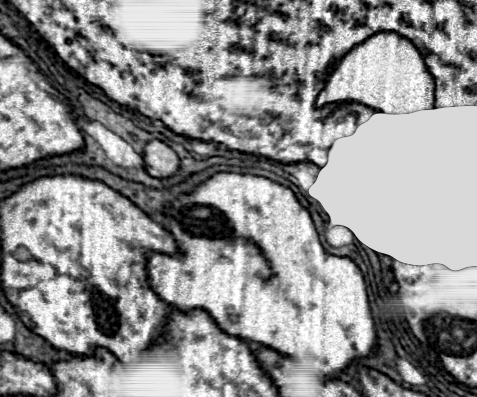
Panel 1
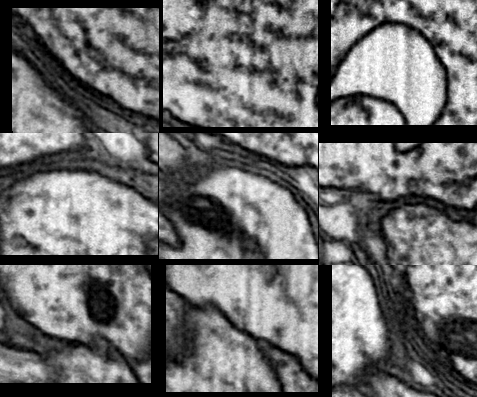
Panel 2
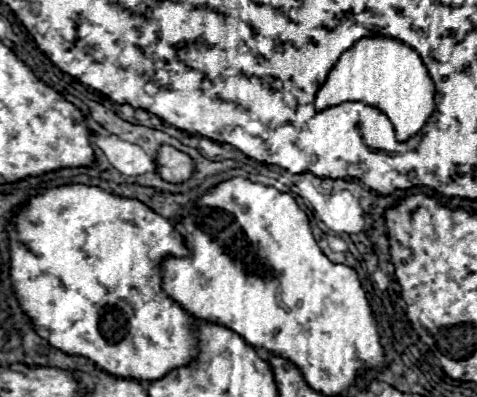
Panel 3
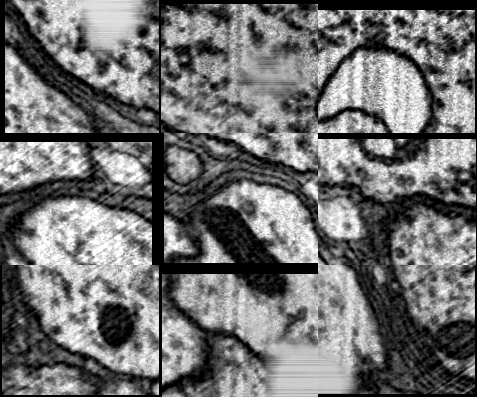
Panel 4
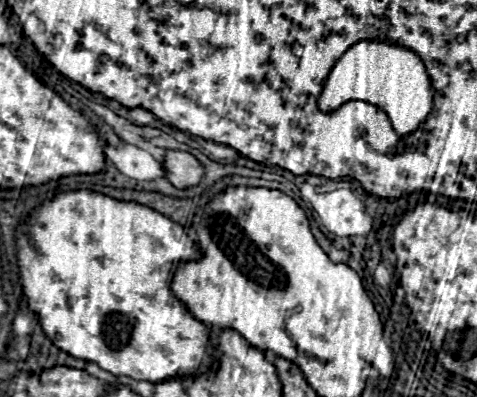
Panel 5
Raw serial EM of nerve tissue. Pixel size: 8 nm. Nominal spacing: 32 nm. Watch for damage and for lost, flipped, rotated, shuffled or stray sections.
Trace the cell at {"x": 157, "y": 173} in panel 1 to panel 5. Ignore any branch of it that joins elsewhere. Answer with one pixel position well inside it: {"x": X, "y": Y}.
{"x": 182, "y": 170}

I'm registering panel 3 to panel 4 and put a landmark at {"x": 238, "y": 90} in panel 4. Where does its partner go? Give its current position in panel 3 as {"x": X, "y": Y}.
{"x": 237, "y": 86}

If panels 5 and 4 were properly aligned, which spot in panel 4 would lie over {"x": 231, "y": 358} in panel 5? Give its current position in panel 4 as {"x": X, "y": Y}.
{"x": 234, "y": 366}

